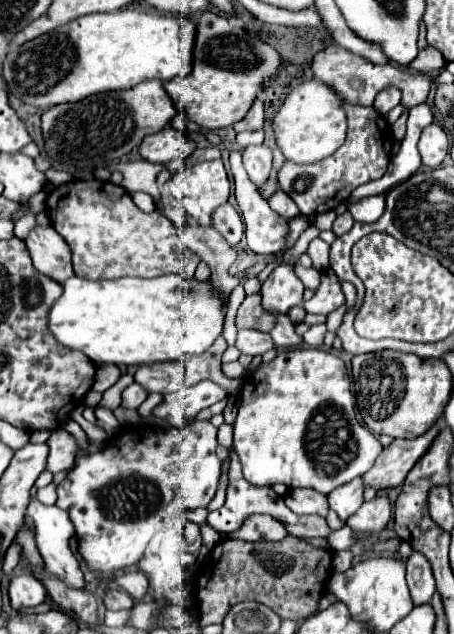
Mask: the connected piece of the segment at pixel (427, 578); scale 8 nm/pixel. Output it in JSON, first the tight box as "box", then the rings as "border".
{"box":[407,550,435,604],"border":[[[413,550],[407,560],[407,584],[411,590],[413,604],[427,604],[435,594],[435,578],[429,560],[419,552]]]}

